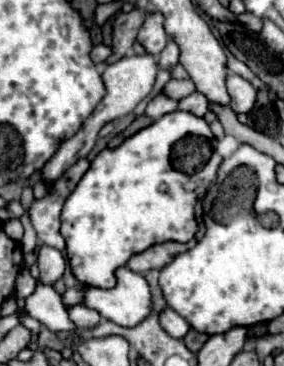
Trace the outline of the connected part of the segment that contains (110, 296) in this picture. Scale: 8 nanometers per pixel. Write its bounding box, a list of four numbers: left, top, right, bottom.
[79,266,151,326]

